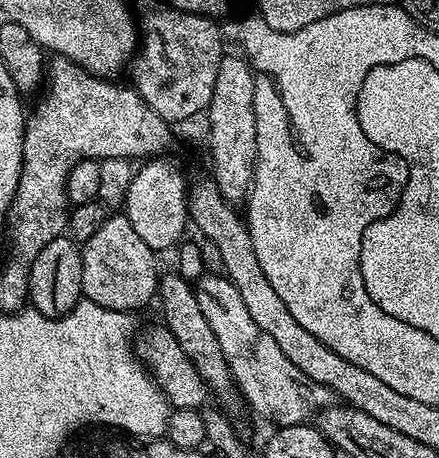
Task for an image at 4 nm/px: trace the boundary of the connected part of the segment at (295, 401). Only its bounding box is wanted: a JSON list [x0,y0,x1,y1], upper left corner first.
[195,273,334,428]

